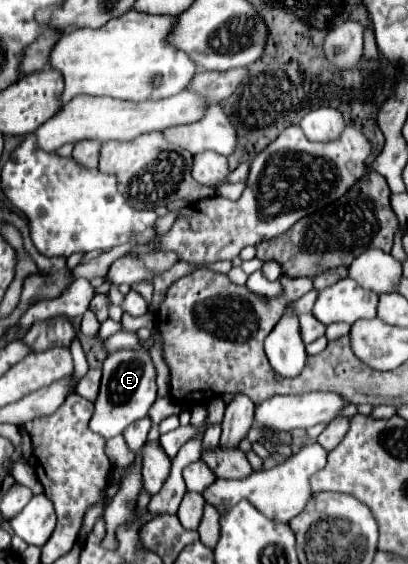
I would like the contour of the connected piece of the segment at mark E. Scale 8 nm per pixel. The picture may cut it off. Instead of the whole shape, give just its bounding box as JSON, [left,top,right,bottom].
[89,349,157,439]

